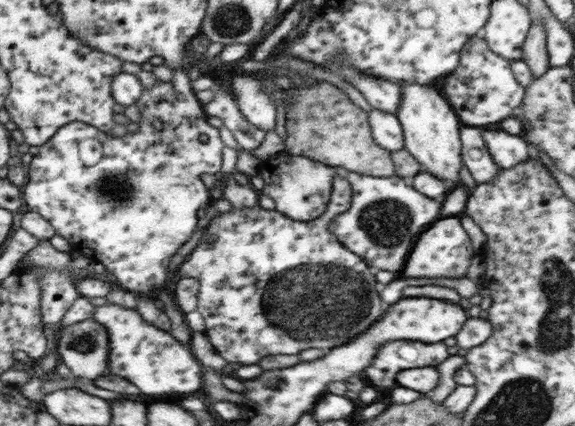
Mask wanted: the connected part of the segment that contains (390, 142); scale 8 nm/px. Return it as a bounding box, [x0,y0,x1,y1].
[368,109,404,151]

